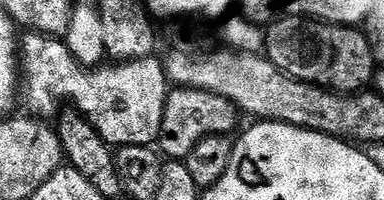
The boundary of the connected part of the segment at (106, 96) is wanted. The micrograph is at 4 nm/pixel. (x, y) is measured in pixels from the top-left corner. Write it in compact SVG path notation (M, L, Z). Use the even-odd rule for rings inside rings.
M33 31L27 32L25 34L26 38L21 38L21 41L18 45L19 52L19 82L20 82L20 99L22 103L28 107L27 112L34 117L41 117L44 119L50 118L50 115L57 116L59 114L60 108L58 105L62 103L68 103L71 101L73 108L77 110L82 117L86 118L89 121L92 128L99 133L103 140L106 141L107 145L111 147L121 147L124 145L148 145L153 146L158 140L160 131L162 130L162 124L164 123L164 107L166 106L166 98L168 96L168 82L166 79L166 69L161 60L157 61L157 56L151 55L140 59L139 61L128 61L125 63L106 63L101 67L86 68L79 64L78 60L73 57L68 51L65 40L55 39L52 37L45 36L40 33Z

